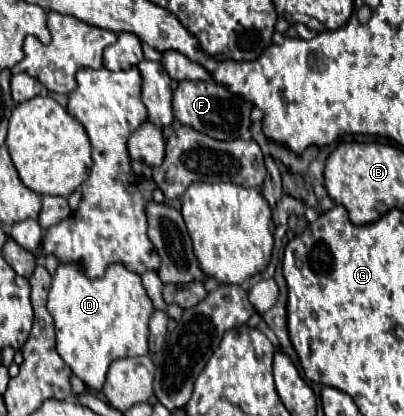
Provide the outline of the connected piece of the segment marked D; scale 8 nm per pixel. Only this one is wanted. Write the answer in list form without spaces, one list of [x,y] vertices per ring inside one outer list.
[[[60,265],[52,277],[52,287],[48,295],[48,311],[56,325],[56,351],[72,373],[82,379],[90,389],[102,391],[106,383],[106,373],[112,361],[122,357],[148,355],[148,319],[154,311],[150,297],[146,295],[140,275],[124,269],[124,265],[110,265],[102,279],[88,279],[80,269],[72,265]]]

